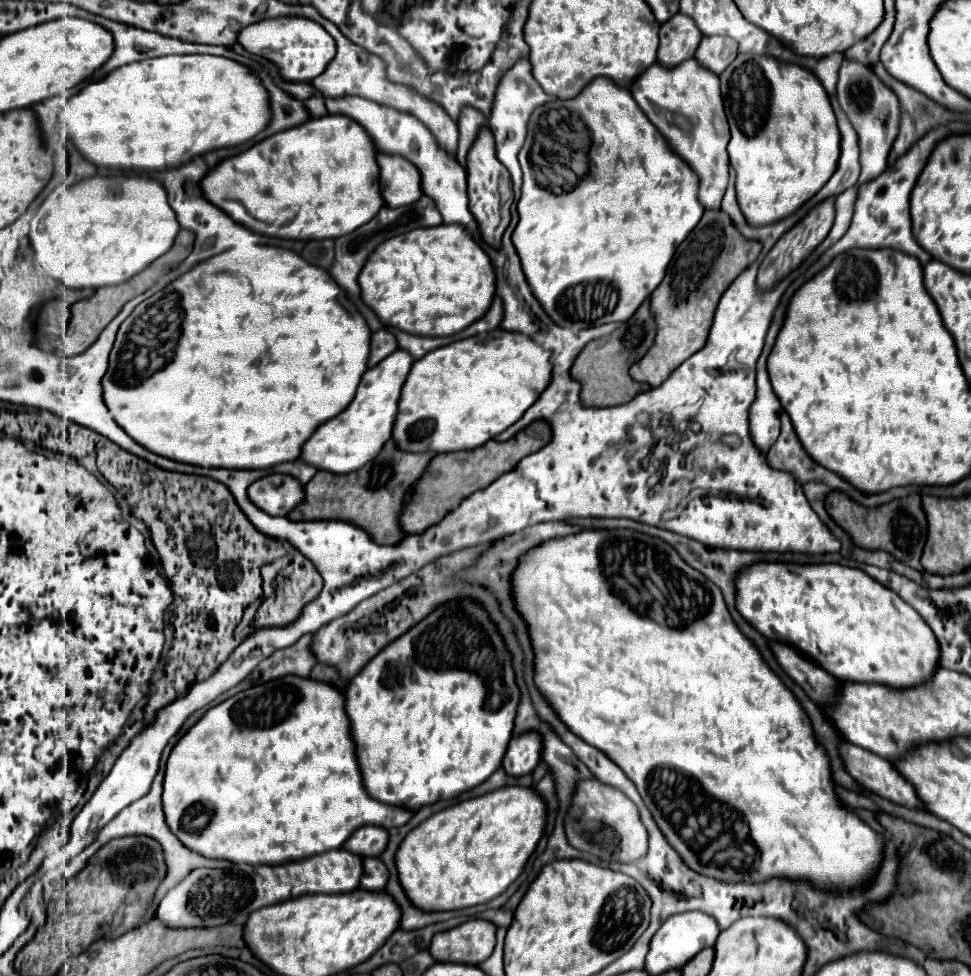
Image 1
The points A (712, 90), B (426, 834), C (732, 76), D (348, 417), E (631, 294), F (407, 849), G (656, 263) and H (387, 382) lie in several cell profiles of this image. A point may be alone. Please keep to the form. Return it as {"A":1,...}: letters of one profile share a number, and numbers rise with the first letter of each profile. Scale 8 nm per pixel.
{"A":1,"B":2,"C":3,"D":4,"E":5,"F":2,"G":5,"H":4}

